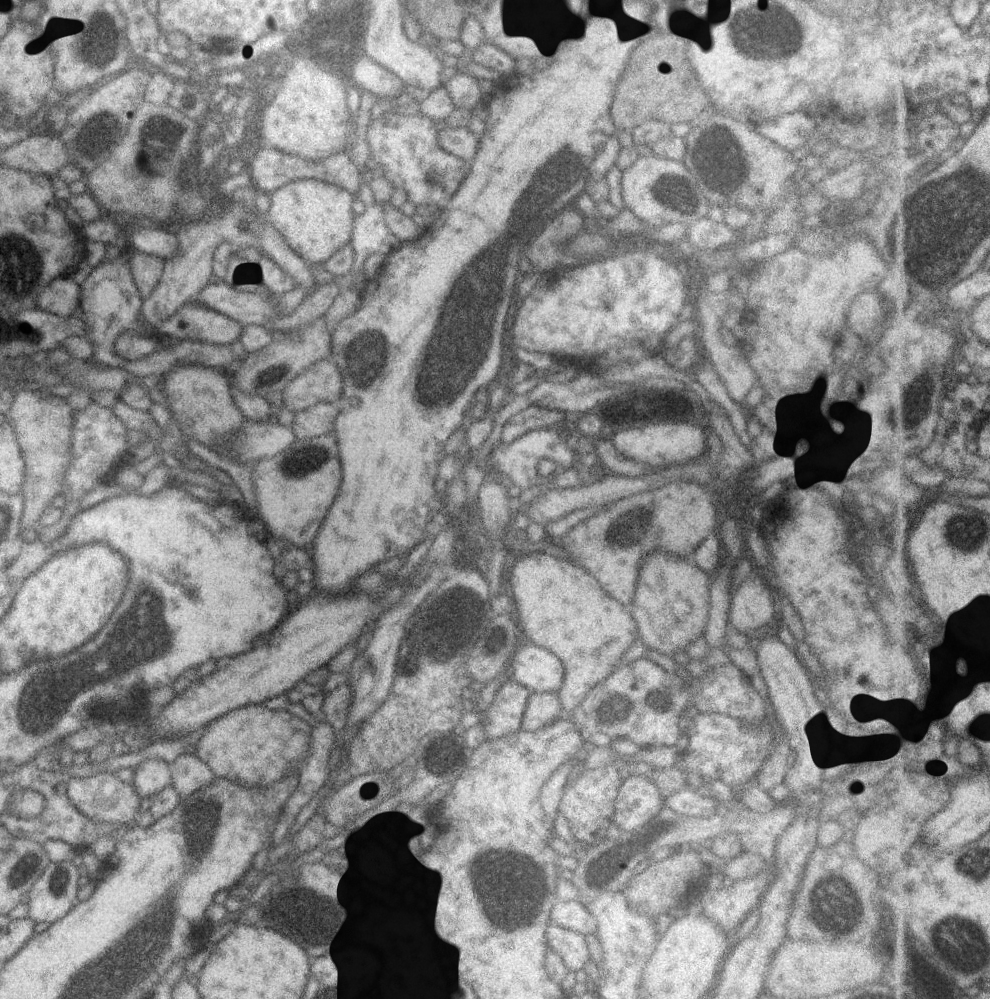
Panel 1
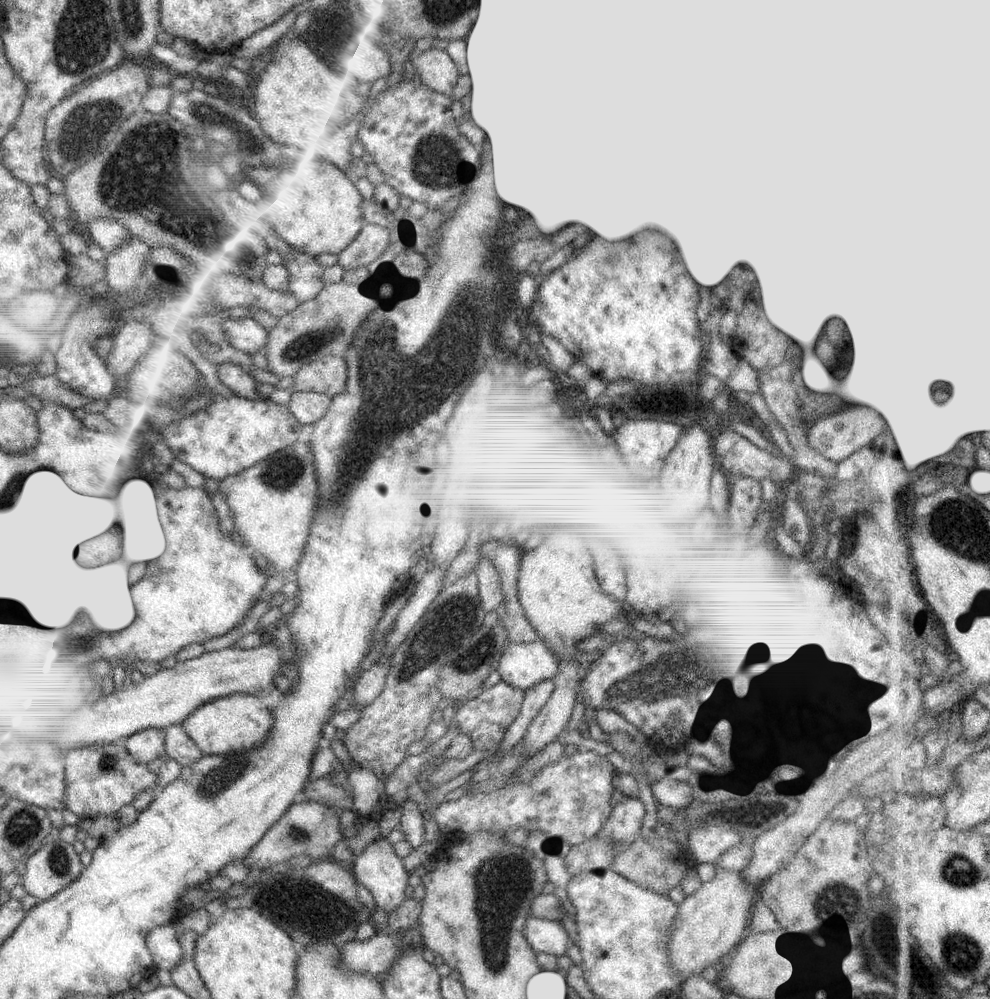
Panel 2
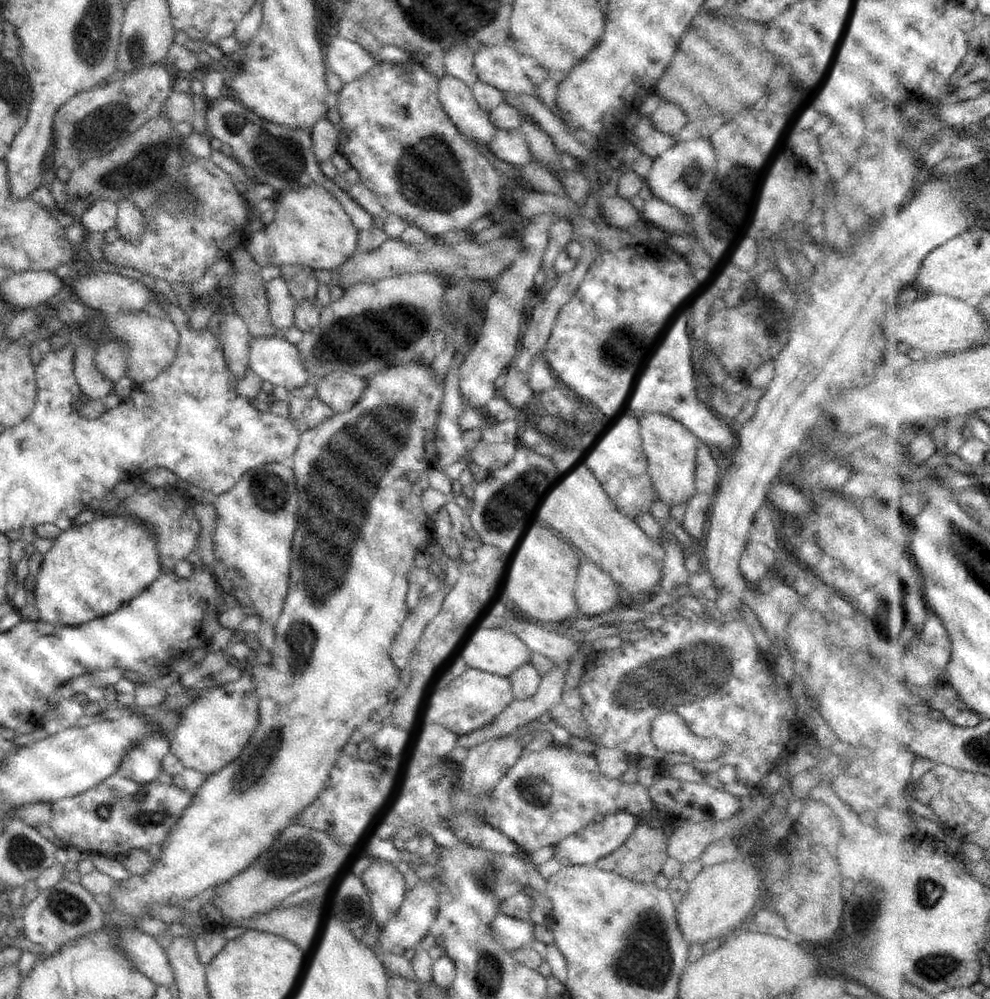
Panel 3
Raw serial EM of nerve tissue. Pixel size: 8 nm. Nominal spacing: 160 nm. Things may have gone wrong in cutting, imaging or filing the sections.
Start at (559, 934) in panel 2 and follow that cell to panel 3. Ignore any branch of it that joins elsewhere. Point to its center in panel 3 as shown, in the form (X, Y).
(508, 934)

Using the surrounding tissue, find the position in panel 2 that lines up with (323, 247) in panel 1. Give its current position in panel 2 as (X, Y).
(330, 238)

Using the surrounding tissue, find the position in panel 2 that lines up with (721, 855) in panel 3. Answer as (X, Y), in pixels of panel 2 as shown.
(728, 849)

